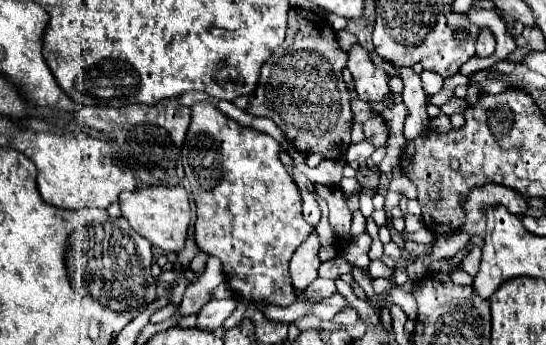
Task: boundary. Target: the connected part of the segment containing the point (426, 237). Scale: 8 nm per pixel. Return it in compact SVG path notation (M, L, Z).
M427 227L419 229L417 233L409 233L404 230L401 232L401 237L403 237L403 240L417 241L417 243L423 243L423 245L433 245L435 243L435 235Z

